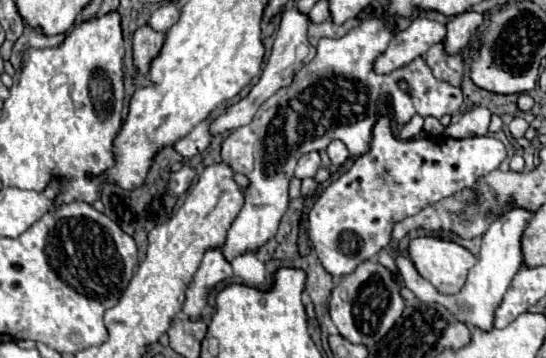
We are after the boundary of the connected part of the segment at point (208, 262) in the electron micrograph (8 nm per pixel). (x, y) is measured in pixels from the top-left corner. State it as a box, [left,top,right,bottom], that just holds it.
[182,246,234,320]

